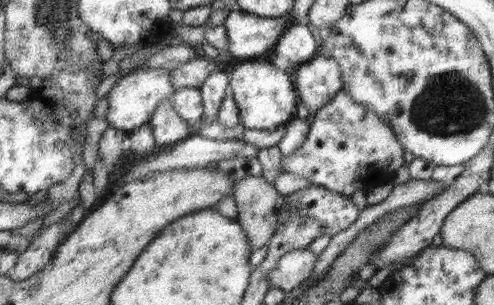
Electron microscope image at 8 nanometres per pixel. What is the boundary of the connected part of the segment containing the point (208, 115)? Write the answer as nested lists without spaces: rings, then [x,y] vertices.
[[[218,70],[207,79],[207,82],[198,90],[203,94],[204,122],[217,122],[217,114],[223,98],[228,94],[230,87],[230,74]]]

